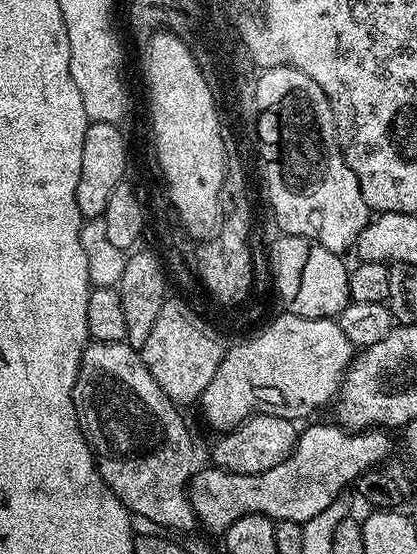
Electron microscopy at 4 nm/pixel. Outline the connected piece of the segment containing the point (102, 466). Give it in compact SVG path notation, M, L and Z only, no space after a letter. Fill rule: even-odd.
M126 341L122 343L89 342L80 358L80 368L78 369L76 384L72 390L72 400L74 401L80 431L84 435L84 440L88 443L88 446L92 448L93 455L96 456L96 465L100 469L104 484L120 498L122 505L128 508L133 516L139 517L141 515L142 518L149 519L150 522L157 523L160 527L169 527L172 531L197 530L196 514L188 500L188 484L192 482L193 475L202 466L201 460L196 460L196 443L192 440L192 435L188 432L183 417L180 416L181 408L173 403L171 399L168 399L166 393L162 393L158 381L154 381L154 377L150 377L150 369L146 369L144 358L140 356L139 350Z

